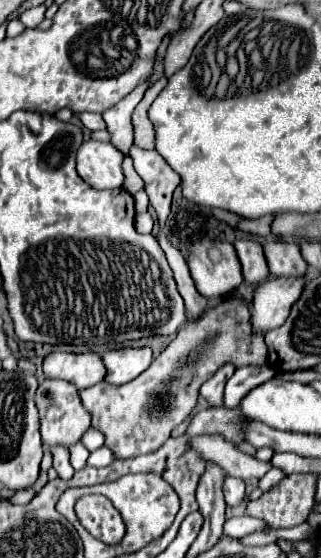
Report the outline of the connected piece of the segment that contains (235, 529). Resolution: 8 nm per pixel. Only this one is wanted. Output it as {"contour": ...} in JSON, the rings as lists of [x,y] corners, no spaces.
{"contour":[[[248,515],[232,517],[224,523],[224,533],[232,533],[232,537],[238,537],[238,539],[244,535],[256,533],[256,531],[264,531],[264,529],[268,529],[268,525],[264,521],[248,517]]]}

